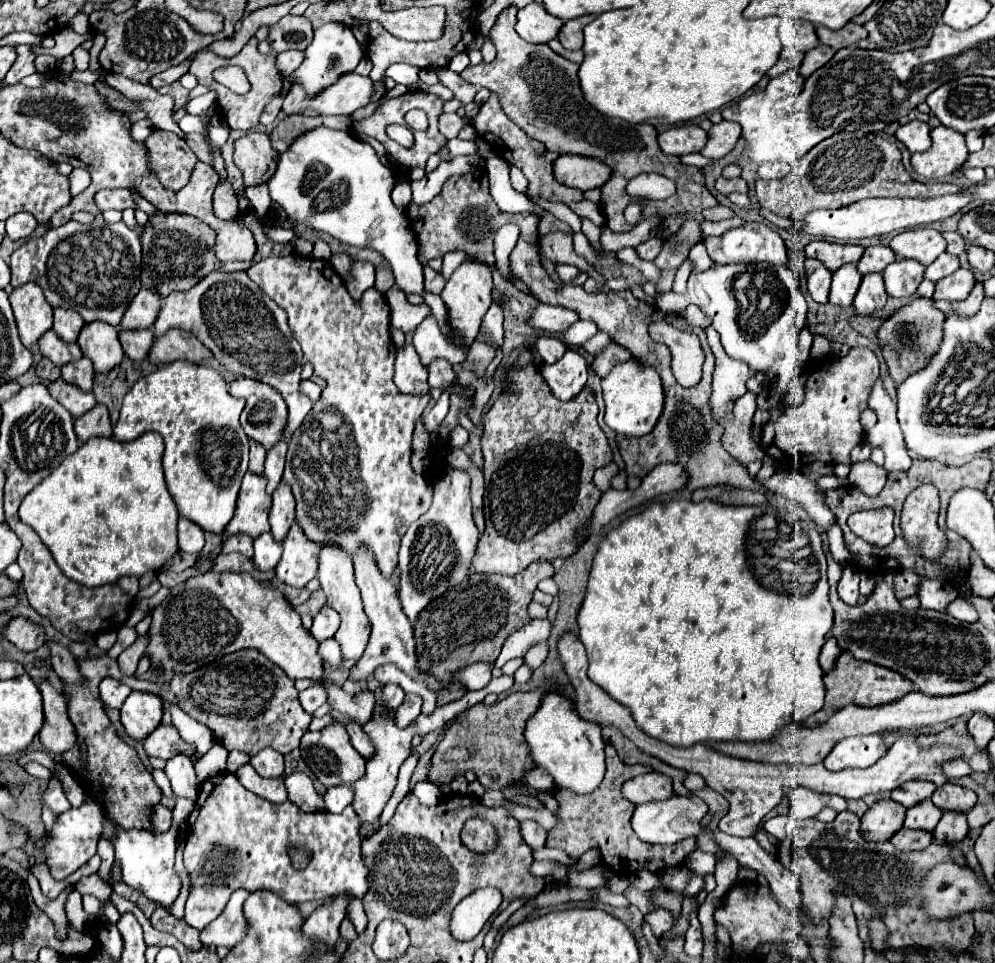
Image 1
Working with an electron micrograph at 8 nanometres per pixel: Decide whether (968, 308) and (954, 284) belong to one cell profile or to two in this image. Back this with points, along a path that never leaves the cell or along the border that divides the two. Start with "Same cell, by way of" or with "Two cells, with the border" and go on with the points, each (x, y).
Two cells, with the border (953, 303), (968, 299), (970, 297), (971, 291), (973, 290), (973, 287), (975, 287), (976, 282), (978, 280)

